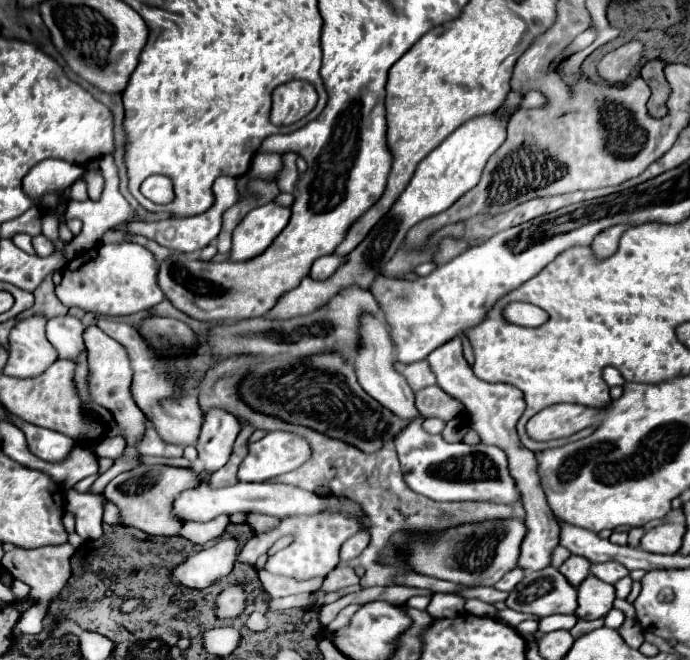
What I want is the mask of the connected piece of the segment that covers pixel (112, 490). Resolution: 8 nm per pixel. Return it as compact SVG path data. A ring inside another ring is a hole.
M138 467L134 471L122 473L114 477L106 489L104 495L120 507L124 525L136 527L148 535L178 535L182 523L172 519L172 499L188 487L200 485L198 473L192 469L176 469L176 467Z

